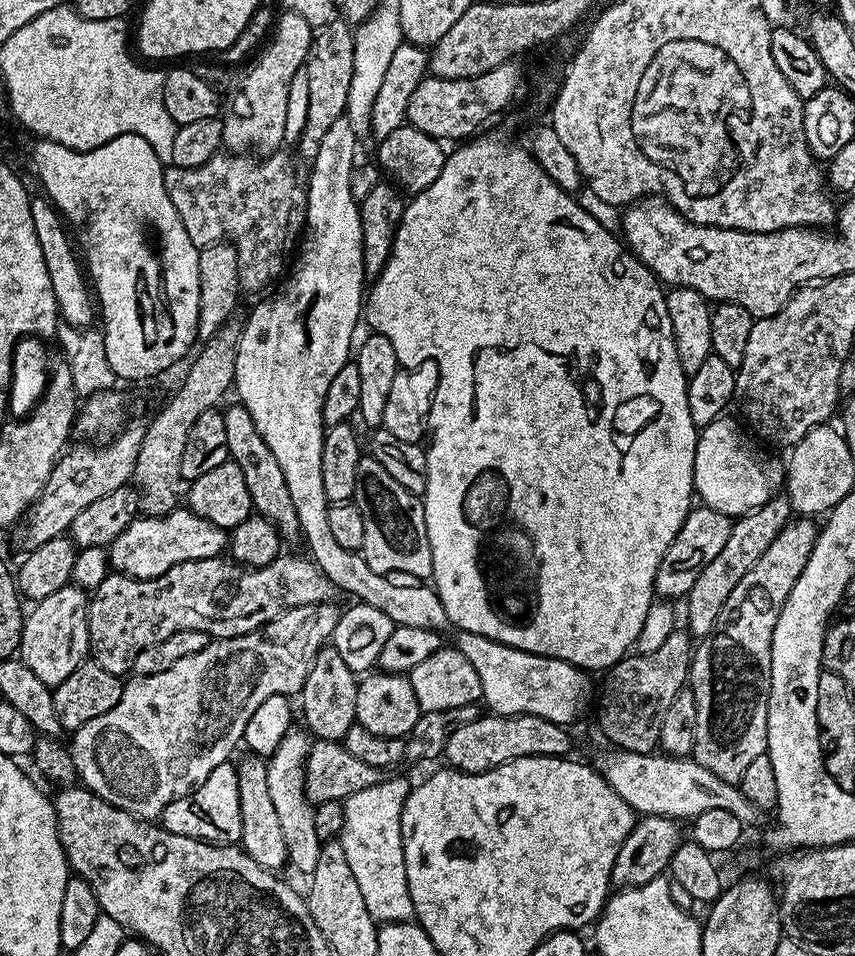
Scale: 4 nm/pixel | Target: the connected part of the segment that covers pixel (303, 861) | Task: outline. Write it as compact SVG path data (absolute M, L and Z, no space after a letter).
M299 731L286 733L274 754L267 757L266 783L270 785L270 798L274 801L278 823L282 826L282 838L286 838L287 863L293 864L304 878L308 878L318 863L322 841L318 838L318 830L314 830L314 805L304 793L304 763L308 761L310 736L307 731Z

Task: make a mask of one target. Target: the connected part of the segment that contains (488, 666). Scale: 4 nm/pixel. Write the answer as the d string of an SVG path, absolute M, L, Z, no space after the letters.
M453 631L451 643L477 671L482 683L481 701L493 715L520 716L534 714L564 727L572 726L594 700L591 675L583 668L561 659L546 658L544 655L530 654L508 644L486 638L484 635L470 634L469 631Z

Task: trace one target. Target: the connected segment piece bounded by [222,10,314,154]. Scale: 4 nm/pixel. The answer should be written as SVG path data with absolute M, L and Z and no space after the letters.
M284 10L275 17L270 39L247 65L248 73L237 82L232 97L229 100L227 97L222 112L222 134L223 147L229 153L267 154L285 143L286 98L290 95L290 82L294 82L294 74L306 62L313 35L313 28L302 14Z

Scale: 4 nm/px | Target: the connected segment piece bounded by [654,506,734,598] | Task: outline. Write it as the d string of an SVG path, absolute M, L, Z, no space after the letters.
M703 506L693 507L682 522L678 534L674 534L674 542L670 542L670 546L658 566L655 595L660 598L687 597L694 582L698 582L698 574L702 574L702 570L706 570L706 566L710 566L710 562L714 562L714 558L718 558L722 546L726 546L726 538L730 538L733 523L734 520L731 516L723 516Z

